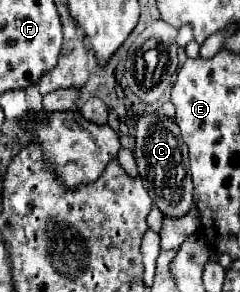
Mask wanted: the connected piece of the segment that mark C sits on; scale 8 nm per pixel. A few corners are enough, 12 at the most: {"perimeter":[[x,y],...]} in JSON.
{"perimeter":[[161,114],[137,116],[137,170],[173,220],[193,208],[187,144]]}

